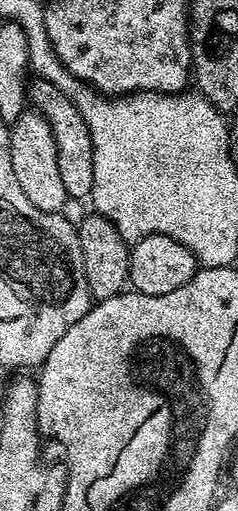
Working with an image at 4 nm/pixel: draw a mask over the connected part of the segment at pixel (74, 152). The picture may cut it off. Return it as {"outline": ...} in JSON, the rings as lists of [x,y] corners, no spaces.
{"outline":[[[34,79],[28,85],[27,96],[32,107],[47,118],[47,122],[55,134],[59,154],[59,174],[63,177],[63,186],[67,190],[67,194],[77,202],[92,197],[93,143],[91,134],[87,130],[87,122],[83,120],[83,114],[73,105],[71,98],[67,98],[67,94],[63,94],[63,90],[59,90],[49,80]]]}

